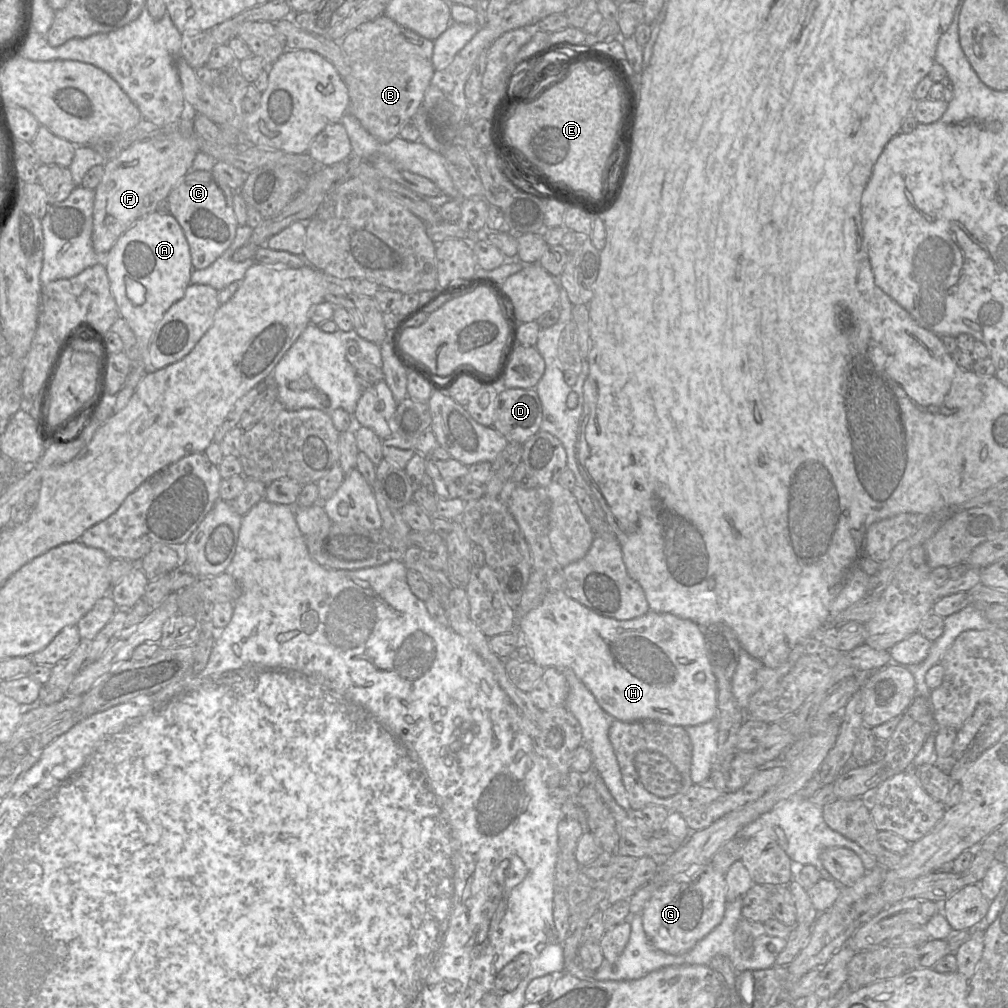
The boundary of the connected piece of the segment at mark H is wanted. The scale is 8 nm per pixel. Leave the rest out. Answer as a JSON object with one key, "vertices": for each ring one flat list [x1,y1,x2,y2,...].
{"vertices":[[565,590,548,592,540,605,528,612,519,622,519,633,522,639,522,645,525,645,532,651,532,661,536,664,548,668,568,668,574,671,576,676,586,685,586,687,595,696,599,705,614,720,620,721,643,721,651,720,661,723,676,725,682,727,697,726,713,720,717,715,717,681,712,671,708,659,704,637,699,626,688,619,668,613,657,613,649,611,645,615,630,619,617,620,611,617,600,615,587,608,583,604,569,597]]}

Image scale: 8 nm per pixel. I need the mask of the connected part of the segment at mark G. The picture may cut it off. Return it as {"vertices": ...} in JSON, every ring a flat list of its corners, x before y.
{"vertices":[[711,862,693,868,681,881,658,889,642,913,644,931,658,950,678,955,687,952,709,934,724,917,727,883]]}

